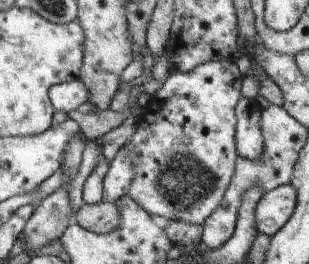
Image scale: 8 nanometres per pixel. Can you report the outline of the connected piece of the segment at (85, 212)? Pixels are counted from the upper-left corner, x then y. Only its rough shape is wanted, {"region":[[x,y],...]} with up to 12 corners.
{"region":[[109,200],[88,205],[74,222],[98,235],[114,231],[119,209]]}

